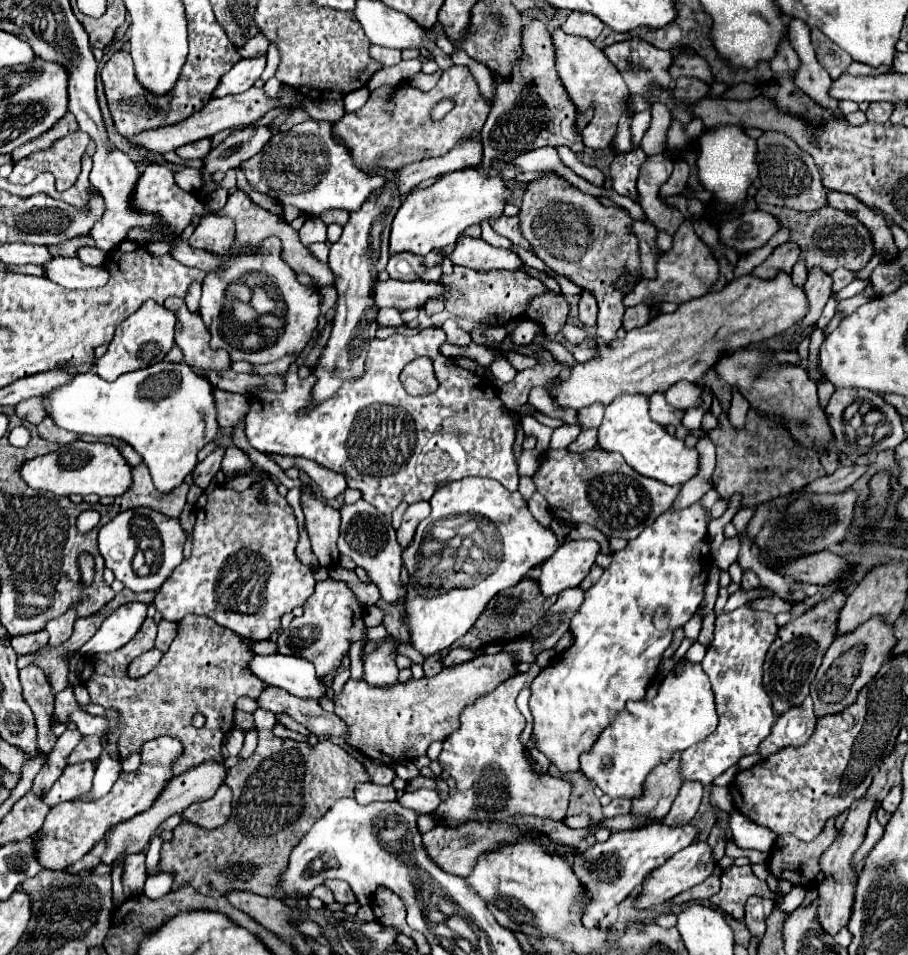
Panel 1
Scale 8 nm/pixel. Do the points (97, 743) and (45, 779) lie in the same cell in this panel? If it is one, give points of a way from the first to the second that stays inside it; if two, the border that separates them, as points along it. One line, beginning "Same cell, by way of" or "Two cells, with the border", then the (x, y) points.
Two cells, with the border (68, 764), (68, 757), (71, 755), (71, 752), (74, 750), (74, 748), (82, 740), (82, 735)

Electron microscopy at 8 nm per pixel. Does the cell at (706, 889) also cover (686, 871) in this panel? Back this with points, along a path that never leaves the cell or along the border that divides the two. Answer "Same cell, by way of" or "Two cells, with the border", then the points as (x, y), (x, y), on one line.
Two cells, with the border (668, 903), (675, 896), (690, 890), (693, 886), (698, 886), (712, 875)

